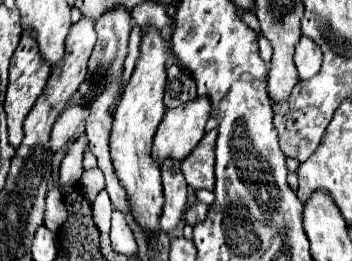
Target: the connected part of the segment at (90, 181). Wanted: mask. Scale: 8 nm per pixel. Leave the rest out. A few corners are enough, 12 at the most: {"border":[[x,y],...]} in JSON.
{"border":[[98,168],[86,170],[80,190],[92,204],[104,190],[104,176]]}

